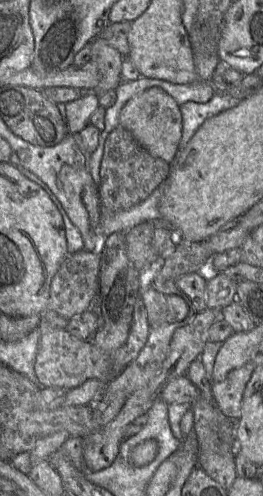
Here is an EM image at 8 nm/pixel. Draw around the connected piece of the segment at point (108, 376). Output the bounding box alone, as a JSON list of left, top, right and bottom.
[34,297,150,391]

